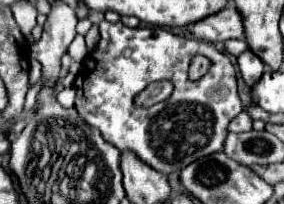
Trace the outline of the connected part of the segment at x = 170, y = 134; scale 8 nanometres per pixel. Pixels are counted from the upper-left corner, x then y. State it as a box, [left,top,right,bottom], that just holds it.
[74,22,242,174]

